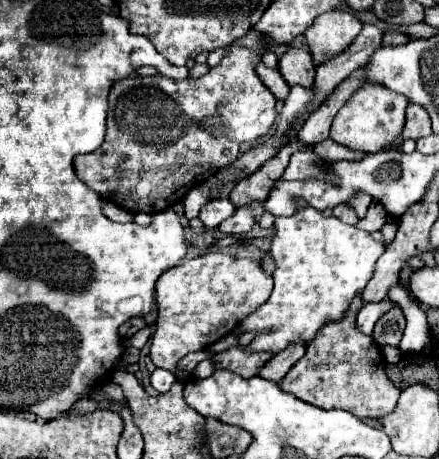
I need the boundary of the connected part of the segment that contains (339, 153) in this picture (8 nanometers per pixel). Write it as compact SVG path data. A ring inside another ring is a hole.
M330 137L315 145L313 150L322 160L328 163L341 161L341 159L353 161L353 159L363 157L363 153L351 151L351 149L347 149L347 147L339 145L339 143L335 143Z

